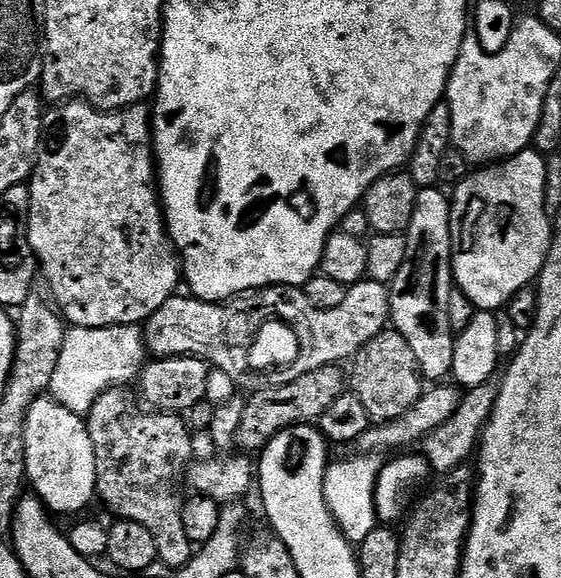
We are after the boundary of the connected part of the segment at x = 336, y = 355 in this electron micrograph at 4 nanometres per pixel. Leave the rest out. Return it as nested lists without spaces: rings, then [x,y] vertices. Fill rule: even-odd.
[[[366,278],[347,289],[345,301],[337,309],[322,311],[313,309],[299,321],[301,331],[301,359],[289,371],[277,379],[259,379],[243,375],[243,305],[238,297],[221,303],[206,303],[186,294],[176,293],[153,317],[149,317],[142,328],[143,342],[152,356],[168,359],[174,355],[192,355],[203,359],[212,368],[223,370],[235,382],[236,388],[247,393],[264,391],[277,385],[289,385],[297,377],[305,377],[313,369],[342,364],[355,358],[355,354],[377,333],[381,333],[391,318],[391,291],[388,284]]]

